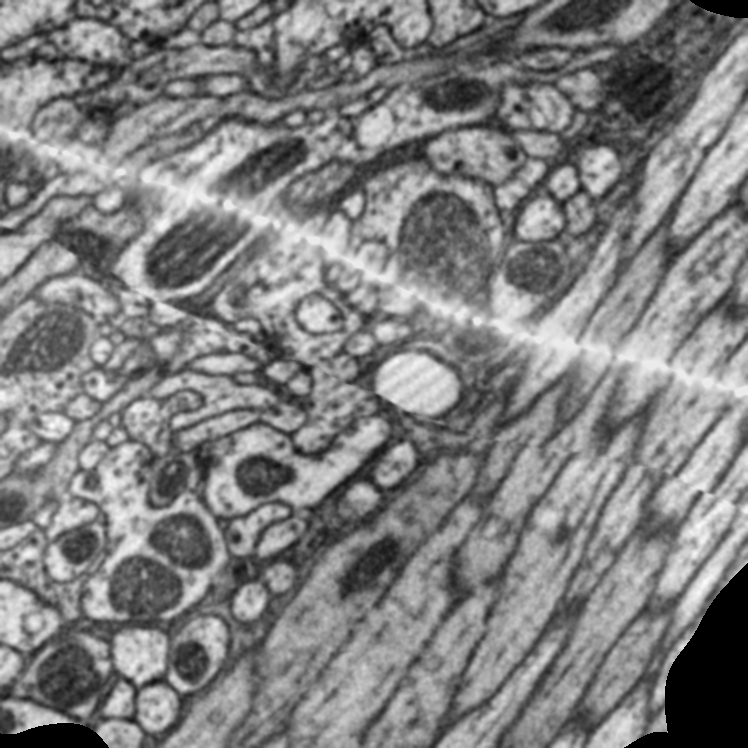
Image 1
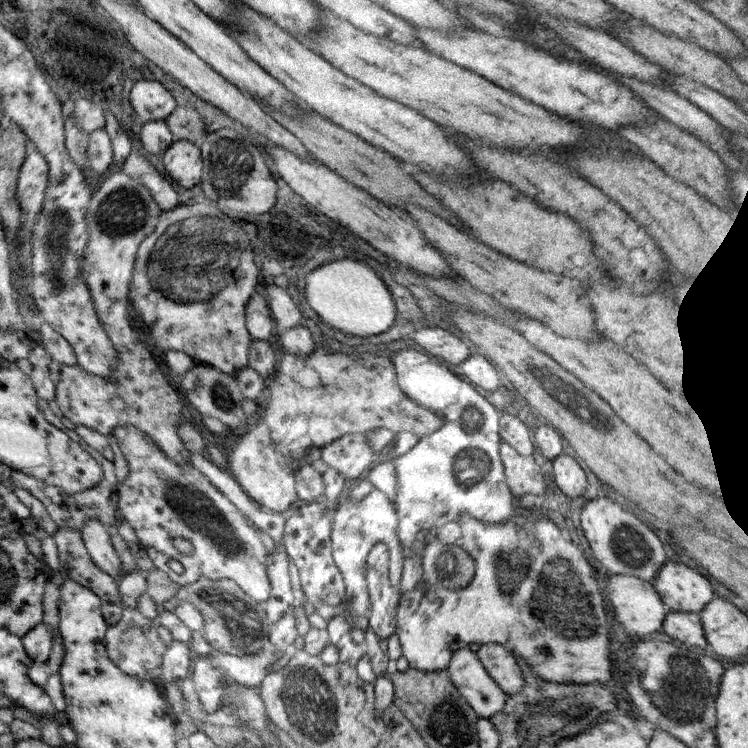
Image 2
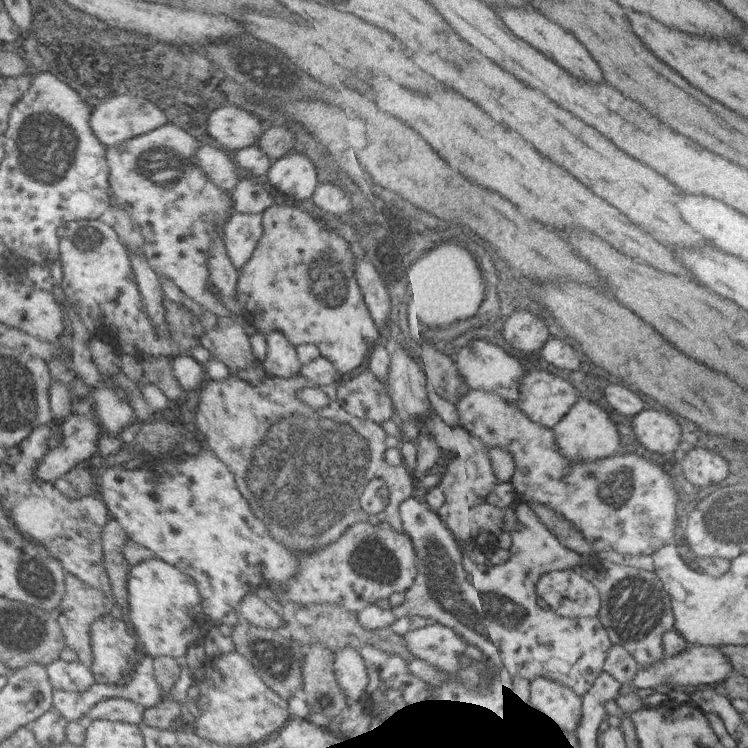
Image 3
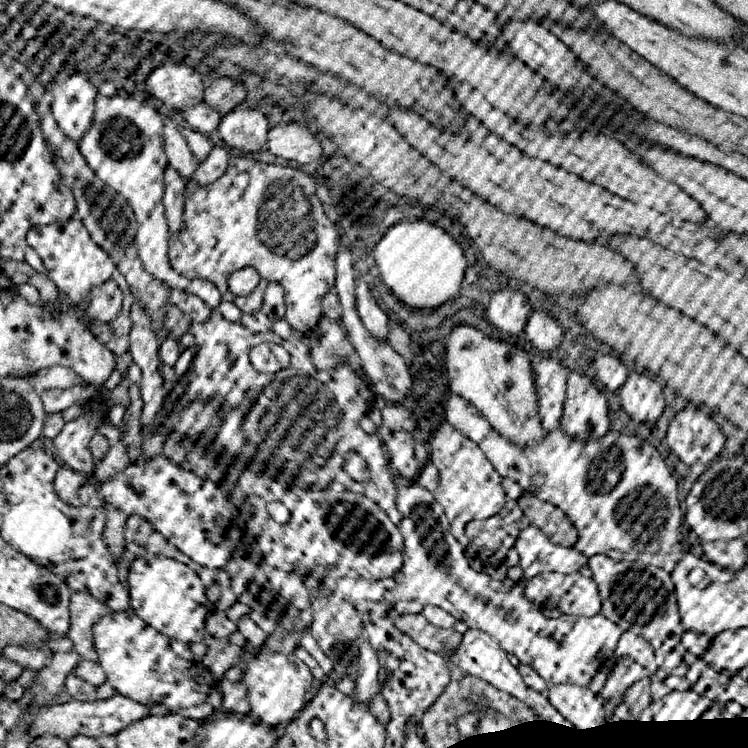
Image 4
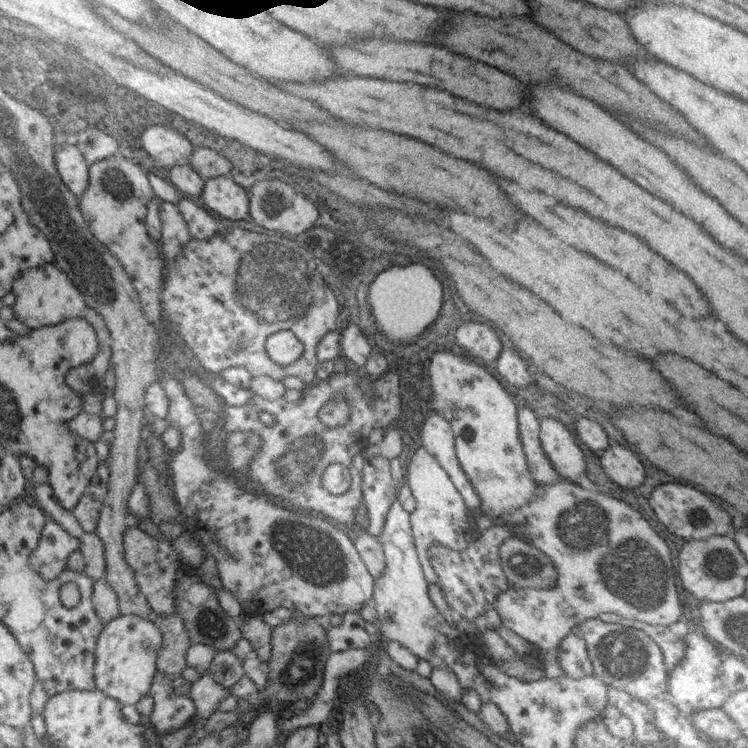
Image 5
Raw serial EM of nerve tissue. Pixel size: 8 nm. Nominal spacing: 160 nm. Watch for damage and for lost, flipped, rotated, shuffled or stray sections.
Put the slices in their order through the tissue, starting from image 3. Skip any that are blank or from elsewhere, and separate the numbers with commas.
3, 4, 5, 1, 2

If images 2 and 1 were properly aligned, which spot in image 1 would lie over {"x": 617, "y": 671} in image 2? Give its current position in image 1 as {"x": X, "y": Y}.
{"x": 85, "y": 630}

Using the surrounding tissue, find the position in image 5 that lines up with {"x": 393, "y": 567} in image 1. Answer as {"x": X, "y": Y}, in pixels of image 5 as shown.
{"x": 573, "y": 327}

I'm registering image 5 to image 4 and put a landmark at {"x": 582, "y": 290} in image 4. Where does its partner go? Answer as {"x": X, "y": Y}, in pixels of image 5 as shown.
{"x": 555, "y": 356}

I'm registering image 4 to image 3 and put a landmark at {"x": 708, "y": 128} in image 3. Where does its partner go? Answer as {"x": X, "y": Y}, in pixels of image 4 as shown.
{"x": 661, "y": 96}

